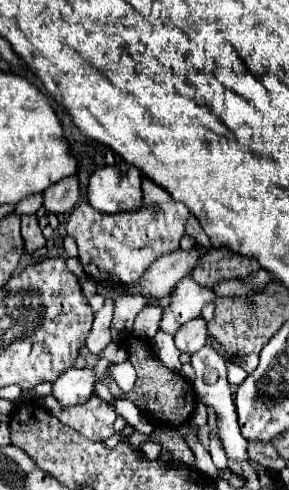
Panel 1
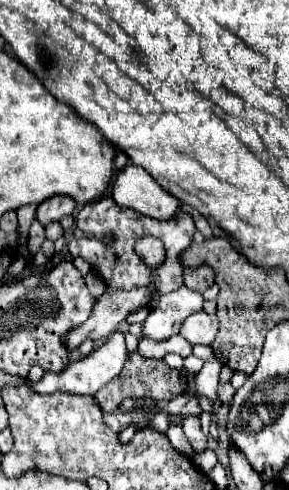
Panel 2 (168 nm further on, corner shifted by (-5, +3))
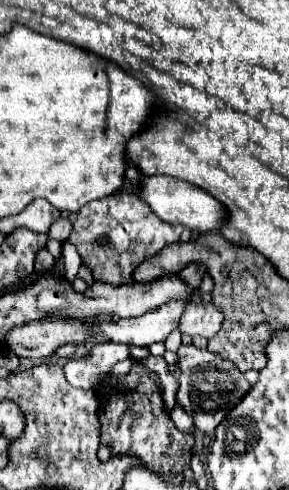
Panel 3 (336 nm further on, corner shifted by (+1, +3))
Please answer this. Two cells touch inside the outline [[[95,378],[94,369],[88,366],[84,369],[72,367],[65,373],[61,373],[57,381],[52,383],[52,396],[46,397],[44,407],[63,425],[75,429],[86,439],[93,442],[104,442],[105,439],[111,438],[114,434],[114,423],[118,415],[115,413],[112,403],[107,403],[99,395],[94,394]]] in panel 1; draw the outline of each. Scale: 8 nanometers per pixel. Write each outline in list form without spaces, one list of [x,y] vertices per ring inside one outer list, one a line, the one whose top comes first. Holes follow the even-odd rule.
[[[72,367],[61,373],[52,388],[52,397],[63,407],[82,405],[94,395],[94,383],[96,373],[93,368],[84,367],[76,369]]]
[[[91,395],[82,405],[63,407],[52,396],[46,397],[44,407],[63,425],[75,429],[77,433],[93,442],[104,442],[114,434],[117,413],[112,403],[107,403],[99,395]]]

